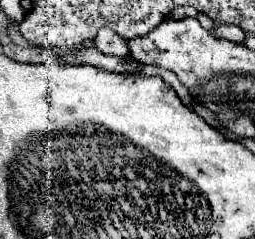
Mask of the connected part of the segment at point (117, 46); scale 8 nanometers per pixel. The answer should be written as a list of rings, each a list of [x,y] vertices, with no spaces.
[[[108,28],[98,30],[98,36],[94,38],[94,46],[102,52],[102,54],[110,54],[110,56],[128,56],[128,48],[126,42],[116,34],[110,32]]]

